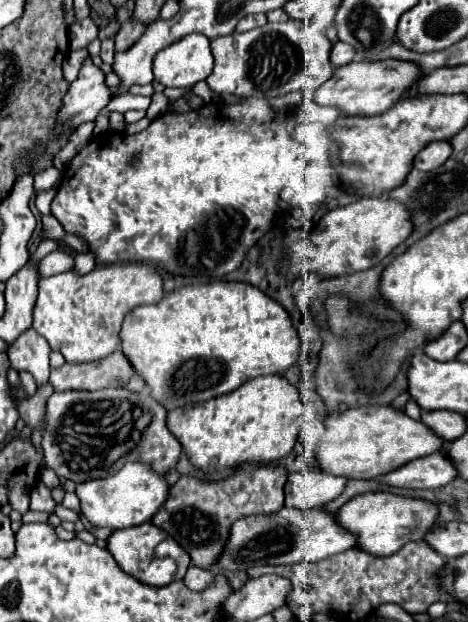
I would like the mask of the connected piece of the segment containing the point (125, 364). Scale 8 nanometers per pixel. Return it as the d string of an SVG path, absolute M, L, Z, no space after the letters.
M122 350L112 352L102 360L66 362L50 372L54 390L102 390L122 388L136 372Z

